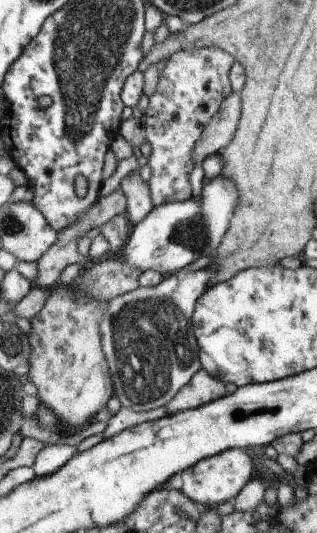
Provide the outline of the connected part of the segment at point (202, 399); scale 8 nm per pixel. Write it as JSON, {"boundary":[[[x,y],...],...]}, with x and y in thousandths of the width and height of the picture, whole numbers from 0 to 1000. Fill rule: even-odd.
{"boundary":[[[631,690],[606,704],[599,715],[517,760],[521,773],[539,777],[621,765],[707,745],[707,739],[713,739],[710,720]]]}

